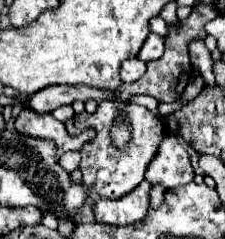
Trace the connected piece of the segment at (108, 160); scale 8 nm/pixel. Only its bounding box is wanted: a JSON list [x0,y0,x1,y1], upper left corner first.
[74,101,164,223]

